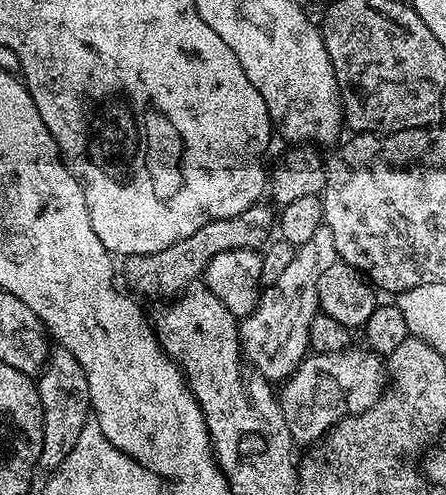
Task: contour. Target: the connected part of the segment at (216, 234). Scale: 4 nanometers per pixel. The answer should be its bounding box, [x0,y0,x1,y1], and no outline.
[122,200,276,300]

